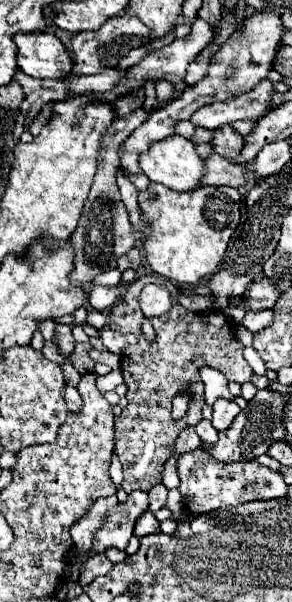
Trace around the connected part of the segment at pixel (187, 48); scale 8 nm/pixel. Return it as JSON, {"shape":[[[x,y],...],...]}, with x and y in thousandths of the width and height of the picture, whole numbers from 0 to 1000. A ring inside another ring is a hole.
{"shape":[[[671,30],[664,37],[658,37],[658,50],[651,50],[651,56],[637,60],[637,63],[623,63],[623,66],[596,66],[589,73],[575,73],[575,76],[562,76],[555,83],[541,83],[541,86],[521,86],[521,90],[507,90],[479,106],[466,106],[466,110],[452,110],[445,113],[445,120],[438,120],[438,136],[432,140],[418,140],[418,143],[404,143],[397,150],[384,150],[384,153],[370,153],[370,156],[308,156],[308,153],[295,153],[301,159],[329,159],[329,163],[349,163],[349,166],[370,166],[370,169],[384,169],[390,163],[404,163],[404,159],[418,159],[425,153],[452,153],[452,146],[479,146],[500,133],[534,133],[534,130],[568,130],[568,133],[582,133],[589,140],[603,140],[603,146],[610,146],[610,156],[623,153],[623,146],[630,146],[630,126],[637,126],[637,113],[644,113],[644,106],[740,63],[740,56],[747,56],[747,50],[740,50],[747,43],[726,43],[719,37],[705,37],[699,30]]]}

